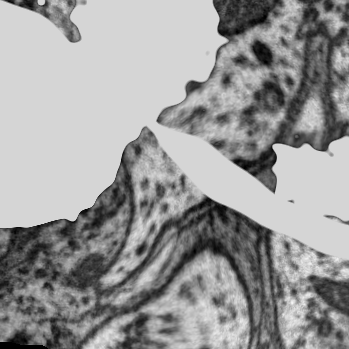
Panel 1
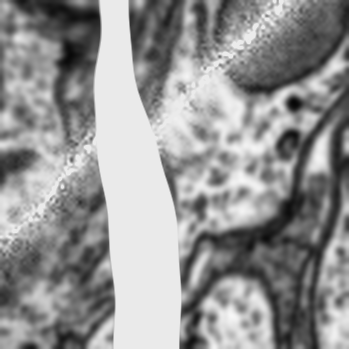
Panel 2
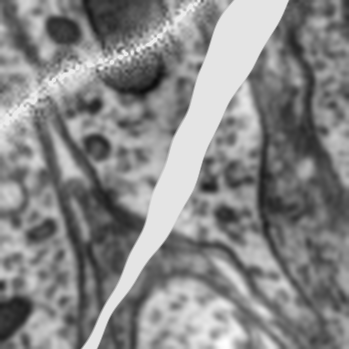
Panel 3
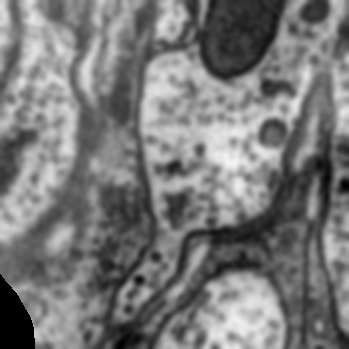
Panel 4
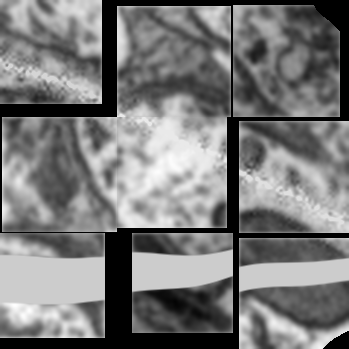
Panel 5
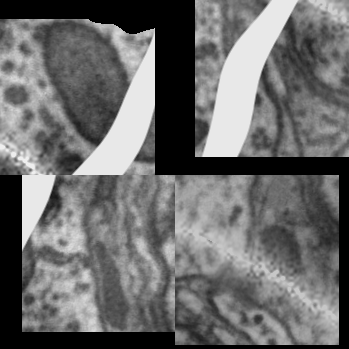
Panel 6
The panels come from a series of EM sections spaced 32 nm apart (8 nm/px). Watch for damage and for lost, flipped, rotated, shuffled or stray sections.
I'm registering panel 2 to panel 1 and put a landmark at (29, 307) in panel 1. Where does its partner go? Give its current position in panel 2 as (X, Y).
(32, 315)

